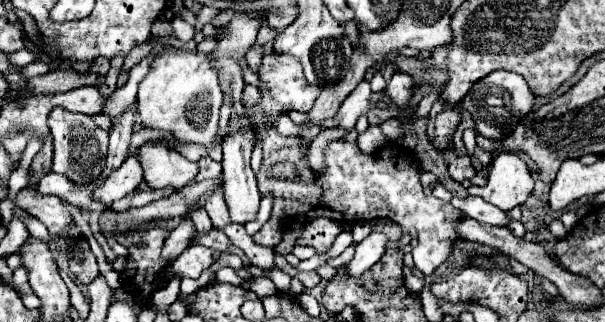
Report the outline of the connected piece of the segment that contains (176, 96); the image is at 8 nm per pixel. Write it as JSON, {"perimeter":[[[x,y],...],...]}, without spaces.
{"perimeter":[[[186,48],[162,50],[162,54],[158,54],[152,60],[148,74],[144,76],[144,80],[138,86],[138,114],[140,114],[142,122],[150,128],[174,132],[176,140],[184,142],[184,144],[188,144],[188,142],[202,144],[202,140],[206,140],[212,134],[216,138],[218,120],[220,120],[220,116],[218,116],[220,106],[222,106],[222,90],[220,90],[218,74],[210,64],[208,54],[200,54],[196,48],[194,50],[186,50]]]}

